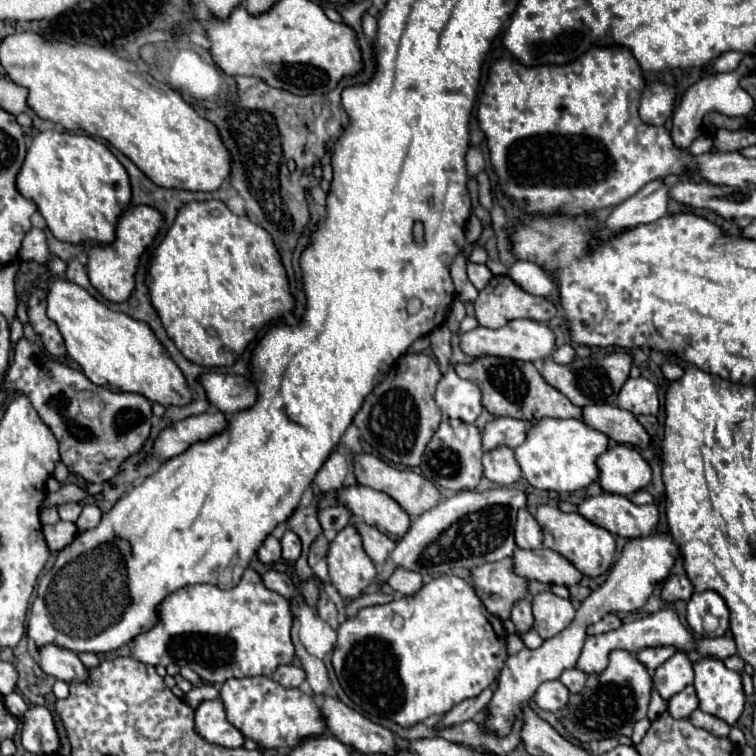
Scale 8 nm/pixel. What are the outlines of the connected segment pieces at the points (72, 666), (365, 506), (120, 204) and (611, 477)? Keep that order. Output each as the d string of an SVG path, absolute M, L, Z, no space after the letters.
M56 645L42 647L38 651L38 655L40 655L42 671L46 671L48 675L52 675L52 677L56 677L60 681L66 681L66 683L82 681L90 673L88 667L80 661L80 657L76 653L60 649Z
M354 485L338 491L340 505L346 505L356 519L382 533L388 533L394 541L402 539L410 531L410 515L398 507L390 495L374 491L364 485Z
M42 131L34 137L16 179L18 191L38 205L48 229L64 243L110 243L118 215L132 201L130 179L110 149L88 135Z
M616 445L598 457L600 487L616 495L632 495L644 489L652 479L652 469L640 451L628 445Z

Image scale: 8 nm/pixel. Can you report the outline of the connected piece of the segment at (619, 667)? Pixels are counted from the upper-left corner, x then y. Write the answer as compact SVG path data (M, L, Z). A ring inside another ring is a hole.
M612 651L606 671L600 675L588 675L586 687L578 695L570 695L566 709L560 713L560 721L566 731L578 741L600 741L606 737L632 735L632 727L646 717L652 693L652 677L648 669L628 651Z

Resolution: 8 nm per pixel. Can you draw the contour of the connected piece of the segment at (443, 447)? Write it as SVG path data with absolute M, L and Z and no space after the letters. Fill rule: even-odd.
M444 417L438 431L434 433L432 441L428 443L424 457L422 457L422 475L430 479L432 483L436 481L438 487L448 489L448 491L464 491L464 489L474 489L478 481L482 479L482 431L476 425L462 423L460 419L448 419Z

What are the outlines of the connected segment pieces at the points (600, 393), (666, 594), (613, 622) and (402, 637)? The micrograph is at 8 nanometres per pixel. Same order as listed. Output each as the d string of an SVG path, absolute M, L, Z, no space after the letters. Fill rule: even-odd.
M600 351L600 353L592 353L586 359L574 359L568 365L558 365L552 359L546 359L544 369L542 369L542 377L578 407L600 405L600 403L616 405L618 391L622 389L624 381L628 379L630 365L632 365L632 357L628 353L604 353L604 351Z
M670 575L662 587L662 601L676 603L686 601L686 597L692 597L692 583L686 575Z
M610 613L610 615L602 617L598 623L590 625L590 627L588 627L588 635L602 635L602 633L614 631L614 629L618 629L618 627L622 627L622 619L620 619L618 615L614 615L614 613Z
M456 575L436 577L412 597L360 609L354 619L346 619L339 627L332 665L342 689L366 713L390 719L402 727L412 727L430 715L444 715L460 701L480 695L486 687L496 683L508 659L502 621L490 615L490 611L482 607L482 599L474 595L474 587Z

